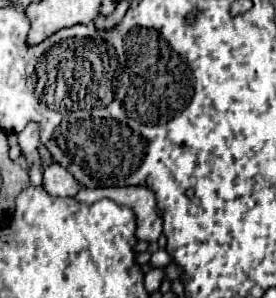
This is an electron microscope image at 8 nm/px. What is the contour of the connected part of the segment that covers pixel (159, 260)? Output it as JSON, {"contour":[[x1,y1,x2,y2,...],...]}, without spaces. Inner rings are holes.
{"contour":[[157,250,157,252,153,252,149,266,151,268,165,268,169,262,171,262,171,256,167,254,167,250]]}

